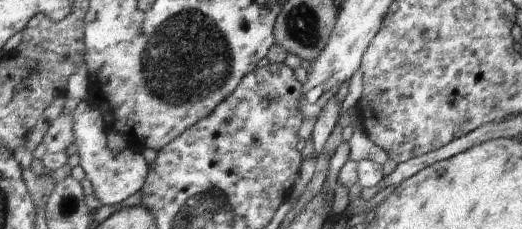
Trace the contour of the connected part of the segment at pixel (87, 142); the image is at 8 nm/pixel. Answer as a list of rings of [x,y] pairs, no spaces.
[[[87,99],[79,103],[79,107],[73,111],[75,117],[75,153],[79,157],[79,167],[87,173],[87,179],[93,185],[97,201],[105,205],[119,205],[137,191],[143,191],[147,177],[149,177],[149,165],[143,157],[143,153],[137,153],[133,149],[125,149],[121,153],[111,153],[107,149],[105,137],[109,133],[107,123],[103,119],[103,113],[93,107]]]

